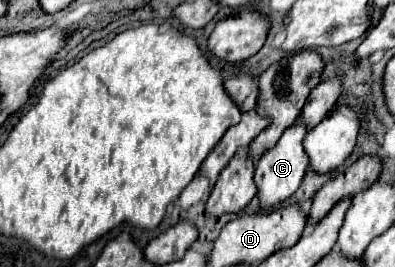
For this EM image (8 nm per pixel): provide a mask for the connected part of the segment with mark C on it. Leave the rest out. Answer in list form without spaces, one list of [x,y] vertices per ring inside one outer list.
[[[297,120],[297,124],[287,128],[285,134],[279,138],[279,142],[273,148],[265,150],[265,154],[255,164],[255,184],[259,188],[257,198],[263,208],[271,208],[275,204],[281,204],[299,188],[299,184],[309,168],[309,156],[303,150],[305,134],[307,134],[307,126],[301,120]]]

